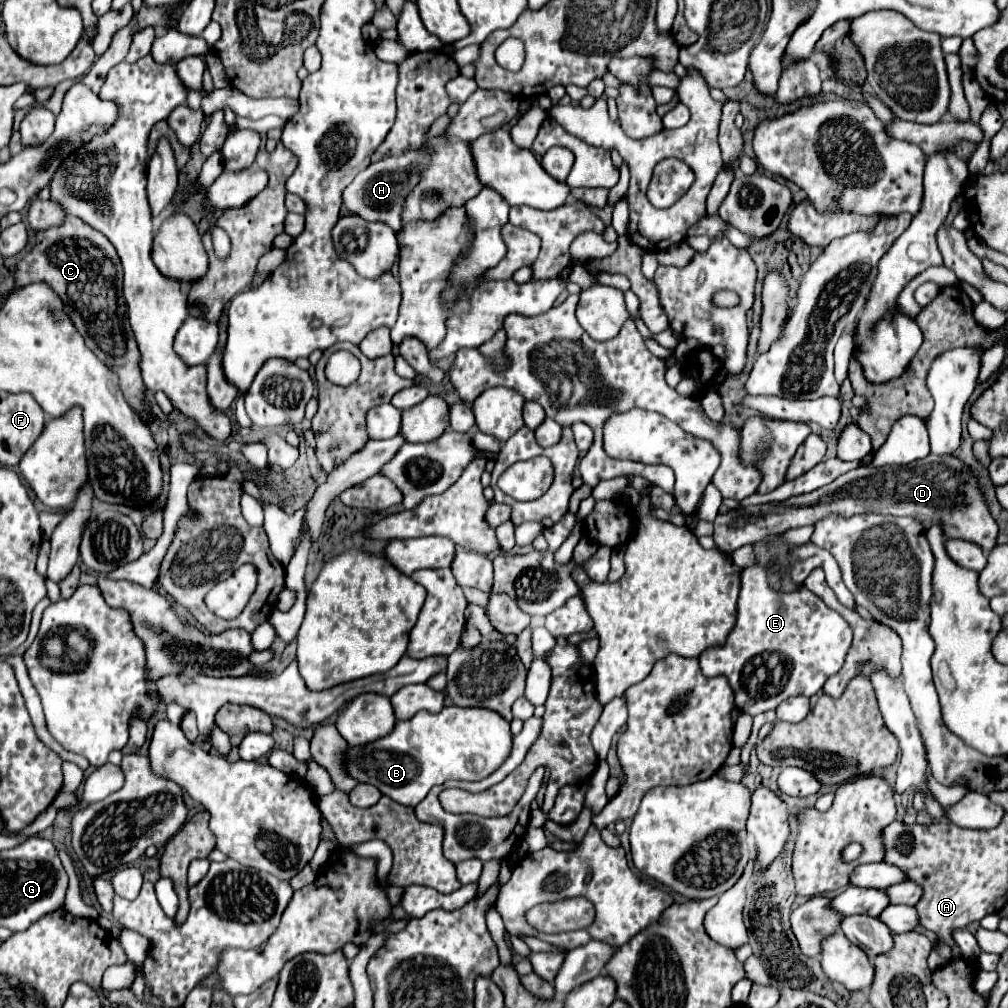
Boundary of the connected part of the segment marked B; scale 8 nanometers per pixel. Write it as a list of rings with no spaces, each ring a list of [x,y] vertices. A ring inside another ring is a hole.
[[[447,705],[441,713],[421,711],[409,721],[399,721],[395,729],[365,747],[349,747],[349,775],[359,783],[375,785],[383,795],[401,805],[415,807],[435,785],[449,779],[481,781],[489,777],[509,757],[513,735],[509,721],[485,707]]]

